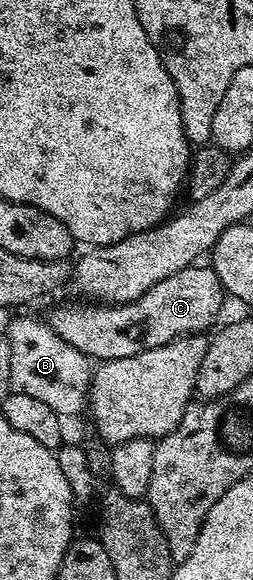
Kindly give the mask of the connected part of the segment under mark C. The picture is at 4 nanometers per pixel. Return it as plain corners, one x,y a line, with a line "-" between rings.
196,264
181,268
181,272
173,272
173,276
161,280
161,284
153,284
145,296
132,302
67,302
64,306
53,307
45,321
53,332
57,332
57,336
61,336
61,340
65,340
65,344
73,344
77,352
108,362
114,358
137,356
137,352
164,346
184,334
203,334
207,329
210,331
223,310
223,298
225,291
217,272
210,265

